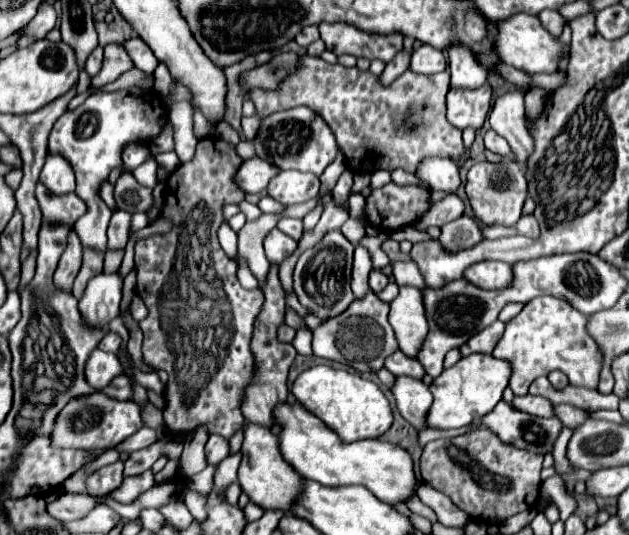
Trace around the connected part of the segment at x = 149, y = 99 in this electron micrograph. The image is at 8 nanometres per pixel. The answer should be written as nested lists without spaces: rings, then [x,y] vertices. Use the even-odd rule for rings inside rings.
[[[138,87],[114,92],[97,91],[78,108],[66,110],[56,120],[48,138],[48,150],[60,152],[74,168],[76,196],[82,198],[88,206],[86,214],[80,216],[74,224],[74,232],[78,234],[84,246],[106,250],[106,228],[110,220],[110,208],[104,204],[98,192],[102,182],[106,182],[108,174],[114,168],[124,168],[122,162],[124,146],[138,140],[148,142],[148,138],[154,138],[158,130],[162,130],[162,124],[166,124],[166,120],[168,112],[166,106],[162,104],[162,98],[156,92],[146,92]],[[126,96],[132,98],[128,98],[128,102],[123,102],[122,98]]]

